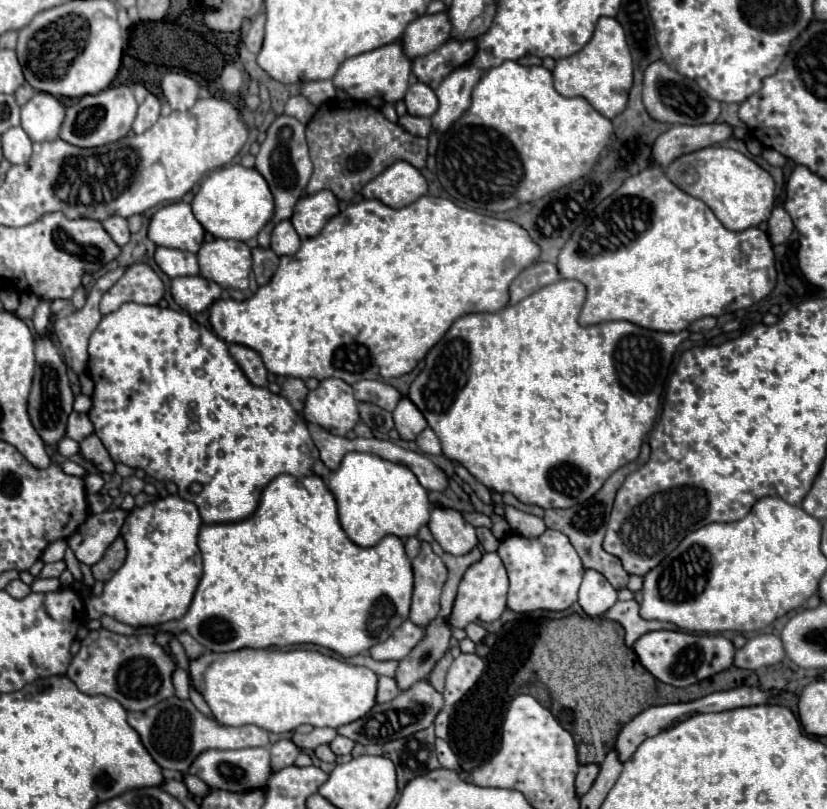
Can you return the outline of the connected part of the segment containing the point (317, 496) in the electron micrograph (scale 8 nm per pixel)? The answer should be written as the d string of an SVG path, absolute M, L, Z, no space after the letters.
M279 475L275 477L263 491L261 503L257 511L253 513L255 517L249 517L245 521L237 523L215 523L215 525L203 525L199 531L199 549L203 557L203 577L197 585L197 591L193 595L193 601L185 613L185 617L179 621L179 629L187 631L193 639L197 639L207 651L213 653L229 653L229 651L239 651L245 647L251 649L267 649L267 647L289 647L289 645L319 645L325 649L331 649L339 653L341 657L353 657L359 655L373 645L385 641L393 629L397 629L409 615L411 607L411 593L413 593L413 571L411 571L411 561L405 555L403 541L395 535L383 537L375 547L359 547L355 545L345 531L341 529L341 523L337 519L337 505L335 497L327 489L325 481L321 477L293 477L293 475Z

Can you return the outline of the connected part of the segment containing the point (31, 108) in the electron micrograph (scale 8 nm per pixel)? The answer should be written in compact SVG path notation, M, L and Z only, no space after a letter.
M35 93L21 107L21 127L33 143L57 139L63 117L65 107L49 93Z

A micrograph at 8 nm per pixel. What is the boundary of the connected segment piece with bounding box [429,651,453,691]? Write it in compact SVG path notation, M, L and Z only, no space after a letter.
M447 651L447 653L445 653L439 661L437 661L437 665L433 667L433 671L429 673L429 683L431 683L437 691L443 691L443 685L445 685L445 675L447 675L447 669L449 669L451 661L453 661L453 657L451 657L451 653Z

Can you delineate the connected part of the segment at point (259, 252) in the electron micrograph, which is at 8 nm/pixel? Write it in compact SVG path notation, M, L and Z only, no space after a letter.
M263 247L253 249L253 273L259 285L267 285L267 281L271 281L277 265L279 265L279 257L271 249L263 249Z

